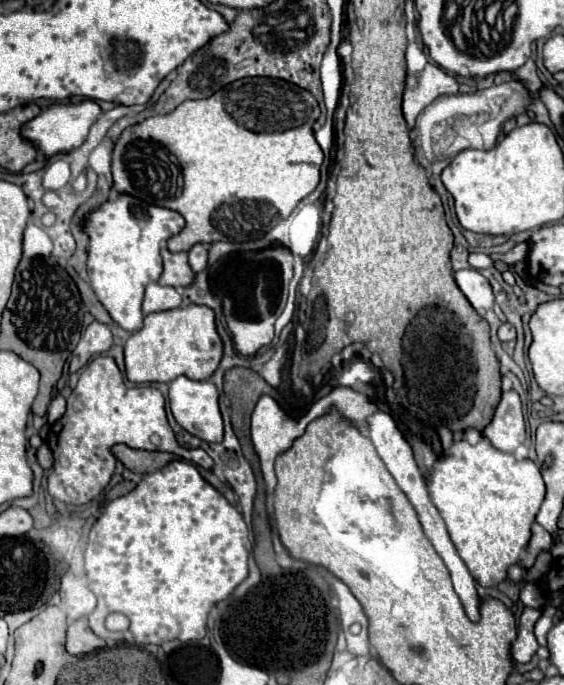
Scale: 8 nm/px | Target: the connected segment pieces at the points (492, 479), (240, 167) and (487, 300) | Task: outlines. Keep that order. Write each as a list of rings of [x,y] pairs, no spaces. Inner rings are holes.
[[[482,436],[480,442],[474,446],[470,446],[466,440],[454,442],[450,448],[450,456],[436,460],[434,474],[428,478],[426,486],[434,506],[440,510],[448,526],[448,534],[458,554],[462,556],[474,580],[484,588],[498,586],[508,576],[508,568],[520,562],[520,552],[528,546],[532,536],[530,526],[544,500],[544,480],[540,476],[538,466],[530,460],[516,460],[512,458],[512,454],[496,450]]]
[[[244,78],[218,90],[204,100],[186,100],[174,112],[150,116],[126,128],[114,142],[112,176],[118,192],[142,198],[148,204],[172,208],[186,220],[186,228],[168,240],[170,252],[190,250],[194,244],[252,242],[266,236],[298,202],[302,202],[320,180],[324,154],[314,138],[314,122],[320,116],[316,98],[286,80]],[[178,170],[182,170],[182,192],[178,196]]]
[[[474,268],[458,270],[454,274],[454,280],[478,314],[484,314],[488,308],[492,308],[492,304],[494,304],[492,286],[478,270],[474,270]]]

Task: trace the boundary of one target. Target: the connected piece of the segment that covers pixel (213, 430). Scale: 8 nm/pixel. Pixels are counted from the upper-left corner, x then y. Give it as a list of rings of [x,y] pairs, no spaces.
[[[180,376],[174,382],[170,382],[168,400],[170,400],[170,410],[176,418],[176,422],[184,430],[188,430],[192,436],[198,436],[200,440],[206,440],[206,442],[222,442],[224,426],[222,426],[222,416],[220,416],[220,408],[218,408],[218,390],[210,380],[198,382],[198,380]]]

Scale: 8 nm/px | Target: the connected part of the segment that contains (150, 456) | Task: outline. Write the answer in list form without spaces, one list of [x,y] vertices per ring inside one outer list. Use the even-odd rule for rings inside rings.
[[[118,444],[112,448],[114,456],[132,472],[136,474],[148,474],[148,472],[154,472],[158,468],[164,468],[168,462],[176,460],[174,454],[168,454],[168,452],[148,452],[148,450],[134,450],[134,448],[128,448],[124,444]]]

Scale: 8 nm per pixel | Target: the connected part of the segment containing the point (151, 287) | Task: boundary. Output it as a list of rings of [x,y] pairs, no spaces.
[[[152,282],[146,286],[142,312],[152,314],[152,312],[162,312],[162,310],[172,310],[172,308],[178,308],[180,304],[182,304],[182,298],[172,286],[162,286],[158,282]]]

